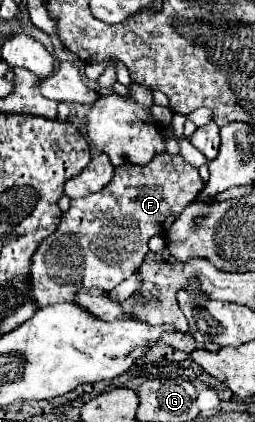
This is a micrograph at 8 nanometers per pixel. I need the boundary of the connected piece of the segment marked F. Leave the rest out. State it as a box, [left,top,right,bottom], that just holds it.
[30,154,204,308]

